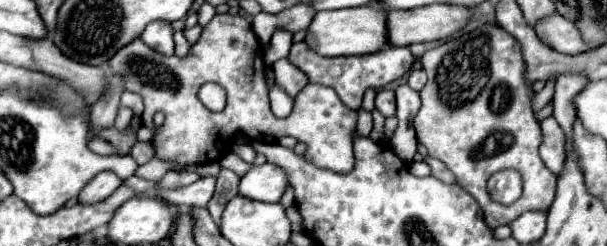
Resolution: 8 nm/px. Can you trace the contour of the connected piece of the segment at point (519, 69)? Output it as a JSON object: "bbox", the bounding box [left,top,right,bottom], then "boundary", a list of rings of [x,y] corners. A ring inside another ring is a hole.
{"bbox":[413,26,557,228],"boundary":[[[481,26],[469,34],[463,34],[457,40],[445,42],[421,56],[421,66],[425,68],[429,80],[421,90],[421,110],[417,112],[413,126],[417,140],[427,148],[431,158],[439,158],[455,176],[463,190],[467,190],[481,206],[485,222],[489,228],[511,222],[529,210],[547,212],[555,200],[557,176],[541,162],[539,144],[541,144],[541,126],[531,110],[531,92],[525,86],[525,64],[521,58],[521,46],[517,40],[501,30],[501,26]],[[503,168],[515,168],[523,176],[523,196],[511,204],[503,206],[493,202],[487,194],[487,178]]]}

